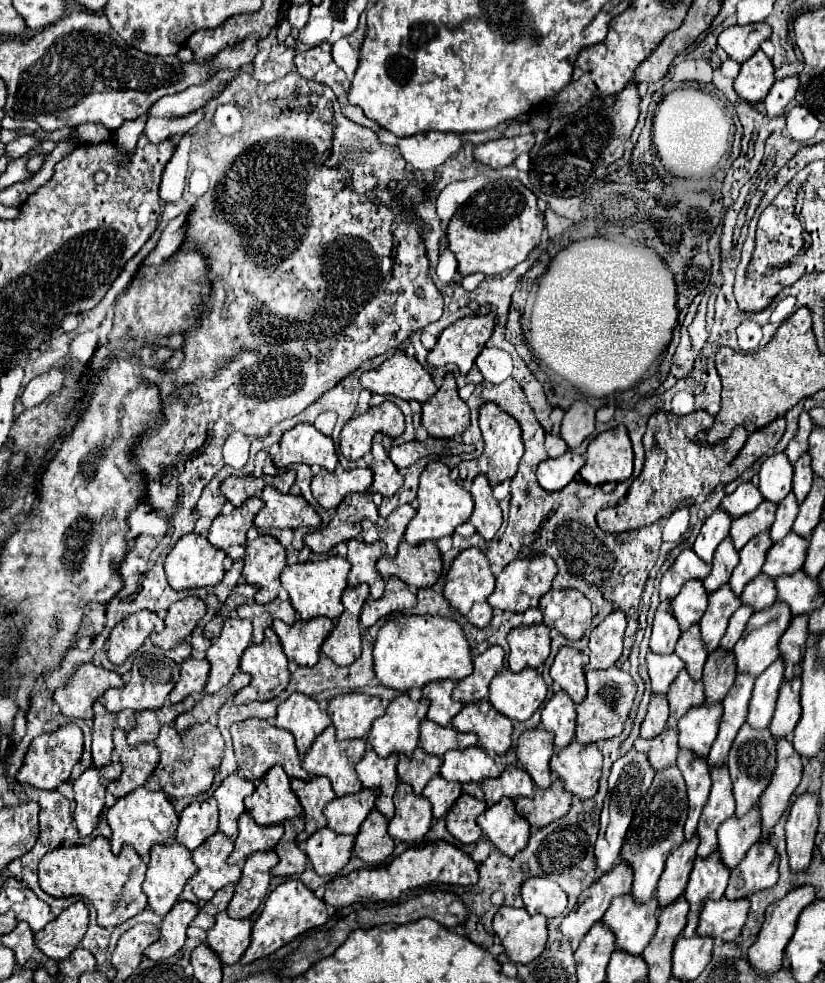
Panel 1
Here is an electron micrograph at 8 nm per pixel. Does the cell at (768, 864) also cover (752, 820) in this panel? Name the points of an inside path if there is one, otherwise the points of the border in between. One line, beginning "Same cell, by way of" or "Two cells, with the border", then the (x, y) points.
Two cells, with the border (730, 869), (735, 868), (744, 859), (746, 852), (748, 852), (748, 850), (752, 847), (752, 844), (755, 844), (759, 839), (761, 839)

